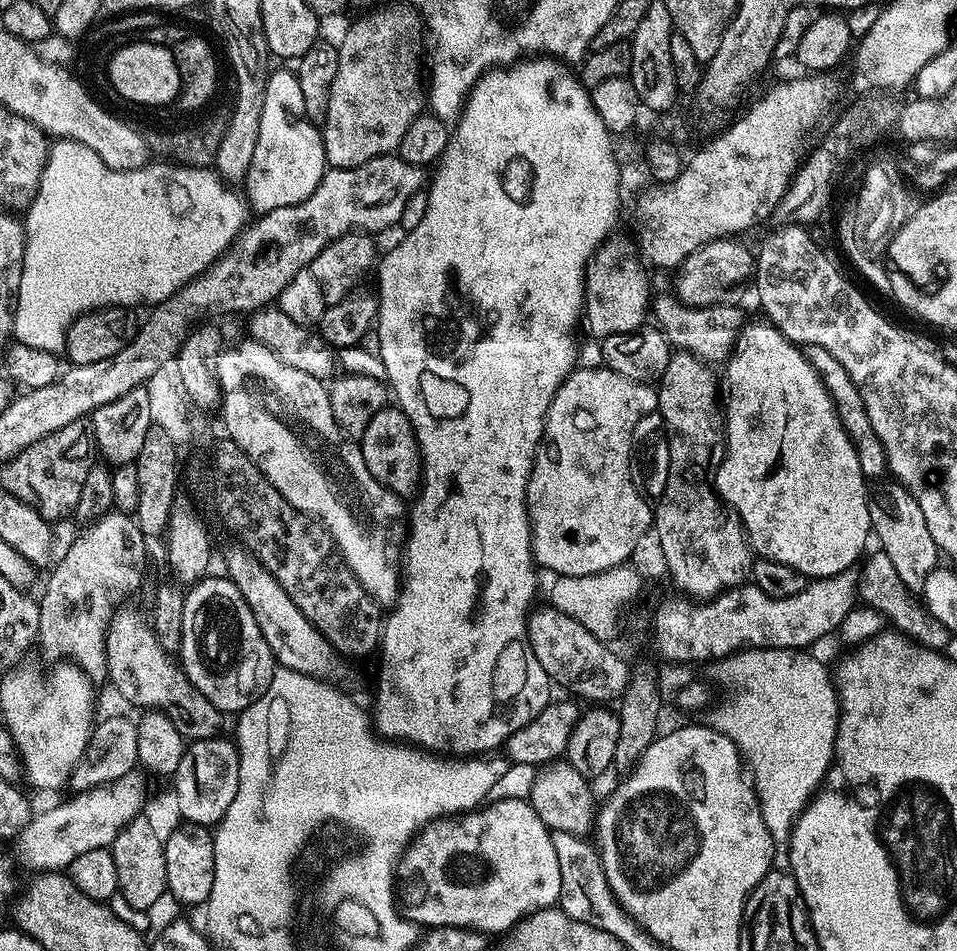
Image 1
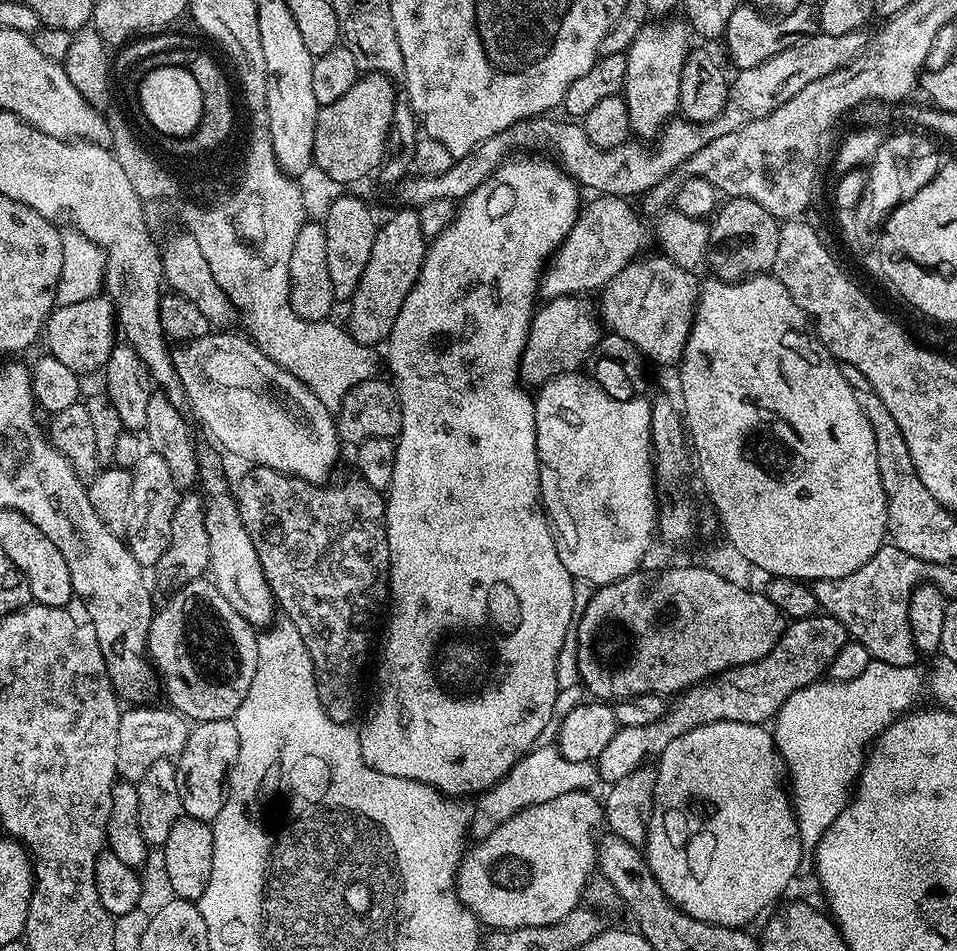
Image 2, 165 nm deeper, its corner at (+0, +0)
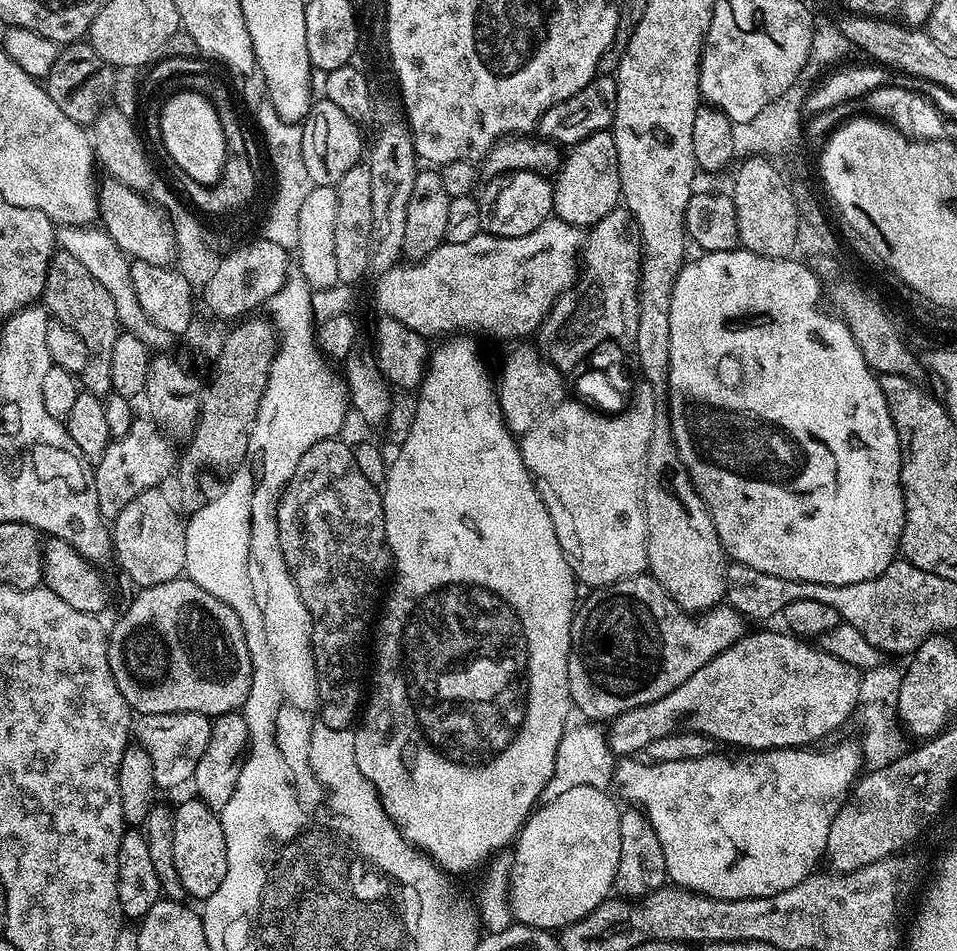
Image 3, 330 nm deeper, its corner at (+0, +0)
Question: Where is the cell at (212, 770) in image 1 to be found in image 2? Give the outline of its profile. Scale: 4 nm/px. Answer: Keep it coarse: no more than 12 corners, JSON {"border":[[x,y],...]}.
{"border":[[235,719],[201,720],[175,761],[183,815],[214,821],[238,758]]}

